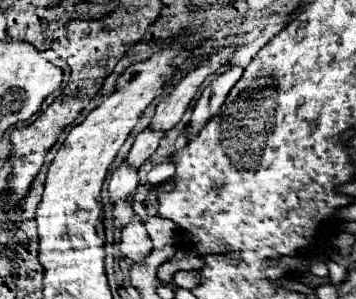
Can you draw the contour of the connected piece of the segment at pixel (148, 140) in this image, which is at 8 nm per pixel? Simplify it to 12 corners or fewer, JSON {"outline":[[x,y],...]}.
{"outline":[[138,133],[124,163],[138,169],[156,151],[164,133]]}

